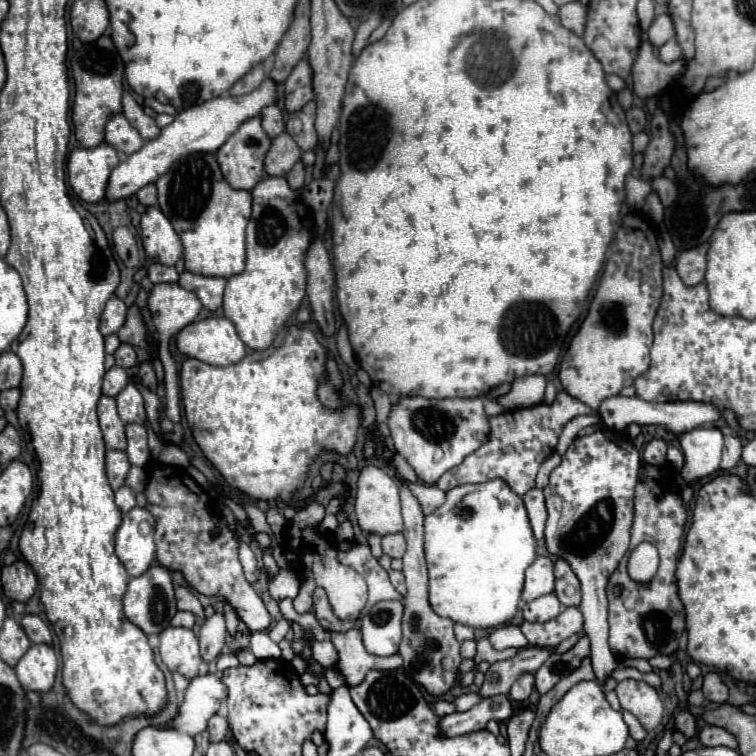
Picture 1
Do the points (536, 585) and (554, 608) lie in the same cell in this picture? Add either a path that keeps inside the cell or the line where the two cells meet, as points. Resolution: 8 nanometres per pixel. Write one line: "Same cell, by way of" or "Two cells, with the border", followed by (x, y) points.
Two cells, with the border (522, 603), (533, 601), (534, 599), (541, 597), (542, 595), (547, 595), (548, 593), (554, 592)

